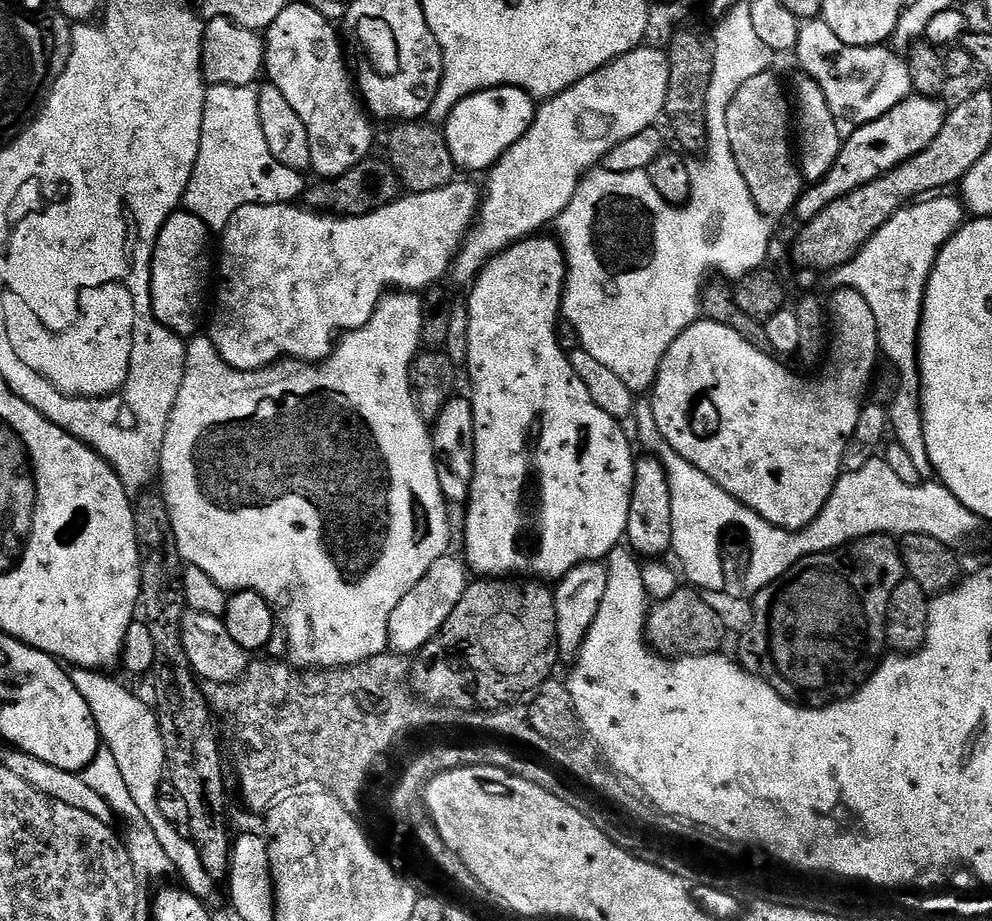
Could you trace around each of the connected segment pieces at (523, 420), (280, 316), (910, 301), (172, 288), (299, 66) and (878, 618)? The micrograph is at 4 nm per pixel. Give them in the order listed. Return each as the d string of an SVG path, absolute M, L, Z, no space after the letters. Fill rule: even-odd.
M533 234L533 235L531 235L531 236L529 236L529 237L527 237L527 238L525 238L525 239L522 239L522 240L520 240L520 241L518 241L518 242L517 242L517 244L511 244L511 246L510 246L510 247L509 247L509 248L507 248L507 250L506 250L506 251L504 251L504 252L500 252L500 253L499 253L499 254L497 254L497 256L495 256L495 258L493 258L493 259L492 259L492 261L491 261L491 262L489 262L489 263L488 263L488 264L487 264L487 266L485 266L485 268L484 268L484 269L483 269L483 270L481 270L481 271L480 271L480 276L479 276L479 278L478 278L478 279L477 279L477 280L476 280L476 282L475 282L475 284L473 284L473 285L471 285L471 288L470 288L470 291L469 291L469 292L472 292L472 293L470 293L470 294L469 294L469 296L468 296L468 297L466 297L466 303L467 303L467 305L468 305L468 313L469 313L469 314L470 314L470 350L469 350L469 351L468 351L468 363L467 363L467 365L466 365L466 371L468 371L468 380L469 380L469 382L470 382L470 383L472 383L472 392L471 392L471 391L470 391L470 399L471 399L471 402L472 402L472 409L473 409L473 410L474 410L474 478L473 478L473 479L472 479L472 485L471 485L471 486L470 486L470 494L469 494L469 495L468 495L468 503L467 503L467 505L466 505L466 507L467 507L467 512L466 512L466 514L465 514L465 516L466 516L466 522L465 522L465 540L464 540L464 544L463 544L463 547L462 547L462 552L463 552L463 555L464 555L464 556L465 556L465 557L466 557L466 564L467 564L467 567L468 567L468 568L469 568L469 569L471 569L471 571L472 571L472 572L473 572L473 573L476 573L476 572L480 572L480 573L476 573L476 574L479 574L479 575L480 575L480 576L481 576L481 577L484 577L484 578L508 578L508 577L512 577L512 578L535 578L535 579L537 579L537 580L539 580L539 581L541 581L541 582L559 582L559 581L560 581L560 579L562 579L562 578L563 578L563 576L564 576L564 575L565 575L565 574L567 574L567 573L568 573L568 572L569 572L569 571L570 571L570 570L572 570L572 569L573 569L573 568L574 568L574 566L578 566L578 565L579 565L579 564L584 564L584 563L586 563L586 562L587 562L587 561L588 561L588 560L599 560L599 561L603 561L603 560L604 560L604 559L605 559L605 558L607 558L607 557L608 557L608 556L609 556L609 554L610 554L610 553L611 553L611 552L613 552L613 550L614 550L614 549L615 549L615 548L618 548L618 547L621 547L621 544L622 544L622 541L623 541L623 540L624 540L624 539L625 539L625 536L626 536L626 533L627 533L627 531L628 531L628 519L629 519L629 518L630 518L630 494L631 494L631 493L632 493L632 491L633 491L633 490L634 490L634 470L635 470L635 469L636 469L636 460L635 460L635 459L634 459L634 455L633 455L633 456L632 456L632 444L633 444L633 441L632 441L632 440L631 440L631 439L630 439L630 436L629 436L629 440L630 440L630 441L628 441L628 436L627 436L627 434L626 434L626 433L624 433L624 432L623 432L623 430L622 430L622 429L620 429L620 428L623 428L623 427L622 427L622 424L621 424L621 421L619 421L619 420L616 420L616 419L615 419L615 418L613 418L613 416L611 416L611 415L610 415L610 414L606 414L606 410L602 410L602 409L601 409L601 408L600 408L600 407L599 407L599 406L598 406L598 402L594 402L594 398L590 398L590 390L586 390L586 386L585 386L585 385L584 385L584 383L583 383L583 382L582 382L582 378L578 378L578 374L574 374L574 366L573 366L573 365L572 365L572 362L571 362L571 359L570 359L570 356L569 356L569 353L567 353L567 352L564 352L564 351L563 351L563 350L562 350L562 346L558 346L558 338L557 338L557 337L556 337L556 325L557 325L557 323L558 323L558 321L559 321L559 320L560 320L560 319L561 319L561 316L562 316L562 305L563 305L563 303L564 303L564 279L566 279L566 277L567 277L567 276L568 276L568 266L567 266L567 264L565 264L565 262L564 262L564 249L563 249L563 248L561 248L561 246L560 246L560 241L559 241L559 239L556 239L556 238L553 238L553 237L552 237L552 236L551 236L551 235L549 235L549 236L550 236L550 237L548 237L548 236L544 236L544 235L545 235L545 234Z
M457 178L452 183L442 186L438 190L429 192L414 192L401 195L400 199L392 204L387 204L381 208L376 208L365 216L341 216L339 214L321 214L309 210L304 206L290 204L251 204L242 206L230 218L230 222L224 227L220 240L220 256L218 252L218 272L220 268L220 285L216 288L216 305L211 305L212 325L207 325L206 334L214 342L218 354L230 366L238 370L253 372L259 368L267 368L270 364L278 364L281 360L302 360L305 362L319 362L325 360L332 353L338 337L346 332L353 332L366 322L374 314L376 305L384 299L389 290L399 290L401 292L423 293L423 288L428 288L431 284L436 284L440 279L447 277L450 272L452 259L456 257L456 251L464 242L464 237L468 235L469 228L472 227L479 211L482 192L479 187L475 188L468 180Z
M936 194L900 209L860 247L860 253L853 260L847 260L834 272L837 285L858 290L858 294L866 298L870 311L874 313L874 322L878 322L880 351L883 359L888 359L896 371L894 391L886 408L890 432L907 451L922 478L933 475L930 454L926 450L924 419L920 413L918 345L924 291L928 288L928 275L932 273L936 256L966 220L963 203L955 195L948 195L952 194Z
M177 210L162 226L152 255L152 313L166 330L175 336L191 338L201 331L200 315L205 315L204 291L208 288L208 271L213 271L214 256L208 253L210 230L202 218Z
M290 2L263 37L267 79L282 90L286 102L302 118L306 138L310 138L311 171L326 180L335 180L369 159L376 140L373 117L358 95L350 64L344 61L346 48L336 28L307 2Z
M863 536L842 548L807 556L800 561L808 564L808 568L796 564L800 576L792 580L792 588L788 588L788 592L780 596L780 604L776 604L776 624L772 624L776 660L780 660L784 676L788 676L792 684L800 684L800 688L820 688L820 692L844 692L851 696L878 667L880 651L886 648L890 594L894 594L896 587L906 579L897 537Z

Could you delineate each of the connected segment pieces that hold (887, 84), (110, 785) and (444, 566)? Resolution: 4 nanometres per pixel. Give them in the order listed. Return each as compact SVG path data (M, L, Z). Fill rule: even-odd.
M822 18L800 25L794 56L800 59L803 75L811 76L822 88L830 114L834 114L841 137L847 138L863 124L869 124L913 95L910 70L903 55L895 56L888 46L850 46L826 26Z
M102 746L90 766L85 768L80 775L86 786L91 787L99 796L106 799L113 815L119 819L121 817L128 823L128 829L122 832L122 839L137 873L149 872L156 880L164 880L167 876L171 877L174 873L174 862L170 862L170 857L162 850L154 830L150 830L150 822L146 822L146 818L142 818L141 811L135 805L134 798L131 797L130 790L127 789L126 782L123 781L122 774L119 773L114 754Z
M445 554L438 558L438 562L426 570L422 582L418 582L418 586L414 586L414 590L410 590L410 594L406 594L398 606L394 606L394 614L390 614L388 623L388 647L393 653L405 658L419 654L430 638L442 630L446 618L454 614L454 606L462 602L462 594L470 583L470 572L459 555L452 555L456 554Z

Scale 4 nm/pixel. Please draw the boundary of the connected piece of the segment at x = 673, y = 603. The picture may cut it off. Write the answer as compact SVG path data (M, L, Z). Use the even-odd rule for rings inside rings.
M680 586L676 593L665 601L655 602L648 609L648 622L646 625L646 639L653 652L665 658L679 658L681 656L711 656L719 653L724 644L726 629L722 626L722 618L706 606L703 595L691 586Z

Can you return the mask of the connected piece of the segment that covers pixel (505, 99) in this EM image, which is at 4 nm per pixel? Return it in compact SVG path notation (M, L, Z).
M509 84L487 88L462 98L462 102L454 106L454 110L442 125L457 169L487 173L502 158L502 154L506 154L506 150L510 150L514 142L518 142L518 138L528 133L536 117L537 107L537 101L530 94Z

